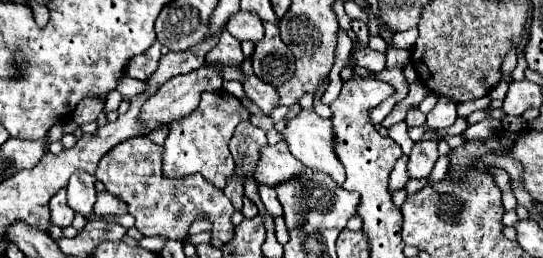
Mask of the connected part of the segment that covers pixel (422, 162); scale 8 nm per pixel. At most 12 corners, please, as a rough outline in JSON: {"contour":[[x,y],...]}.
{"contour":[[437,140],[415,142],[409,176],[427,178],[439,158]]}

